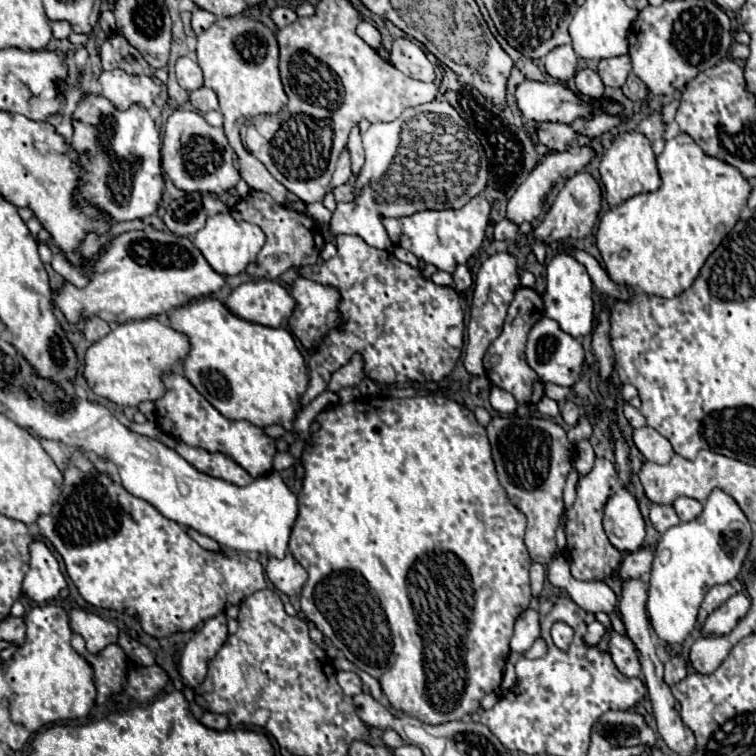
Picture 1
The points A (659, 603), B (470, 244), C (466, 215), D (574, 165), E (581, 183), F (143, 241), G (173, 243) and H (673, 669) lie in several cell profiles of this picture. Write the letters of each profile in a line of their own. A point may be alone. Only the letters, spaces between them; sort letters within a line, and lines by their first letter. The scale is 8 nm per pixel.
A
B C
D
E
F G
H

